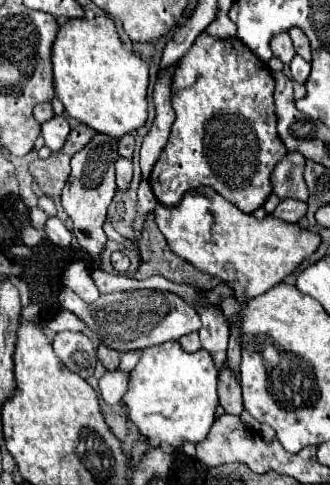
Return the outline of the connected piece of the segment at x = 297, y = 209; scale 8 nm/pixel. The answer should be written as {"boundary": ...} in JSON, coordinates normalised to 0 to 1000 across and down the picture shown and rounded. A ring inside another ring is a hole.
{"boundary":[[[888,408],[852,412],[852,421],[845,421],[839,433],[827,437],[833,449],[852,449],[852,454],[864,454],[864,458],[906,458],[924,441],[930,441],[930,416],[888,412]]]}

